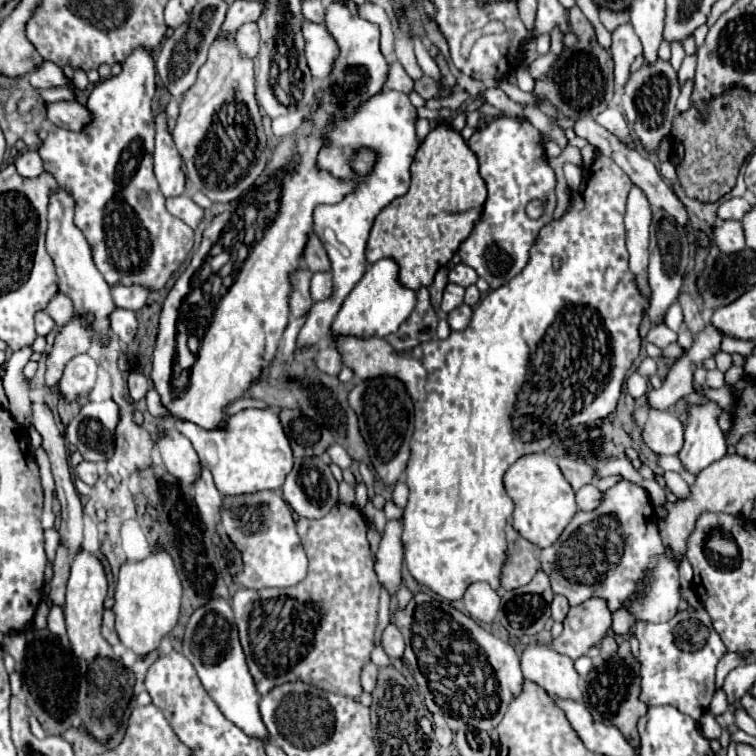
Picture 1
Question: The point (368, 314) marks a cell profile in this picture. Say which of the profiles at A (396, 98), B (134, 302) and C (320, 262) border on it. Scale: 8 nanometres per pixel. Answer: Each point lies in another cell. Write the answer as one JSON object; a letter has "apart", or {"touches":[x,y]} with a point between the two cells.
{"A":{"touches":[345,297]},"B":"apart","C":"apart"}

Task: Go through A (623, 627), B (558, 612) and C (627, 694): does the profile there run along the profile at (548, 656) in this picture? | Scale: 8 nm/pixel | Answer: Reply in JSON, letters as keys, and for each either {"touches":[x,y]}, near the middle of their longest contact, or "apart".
{"A":"apart","B":"apart","C":{"touches":[581,689]}}

